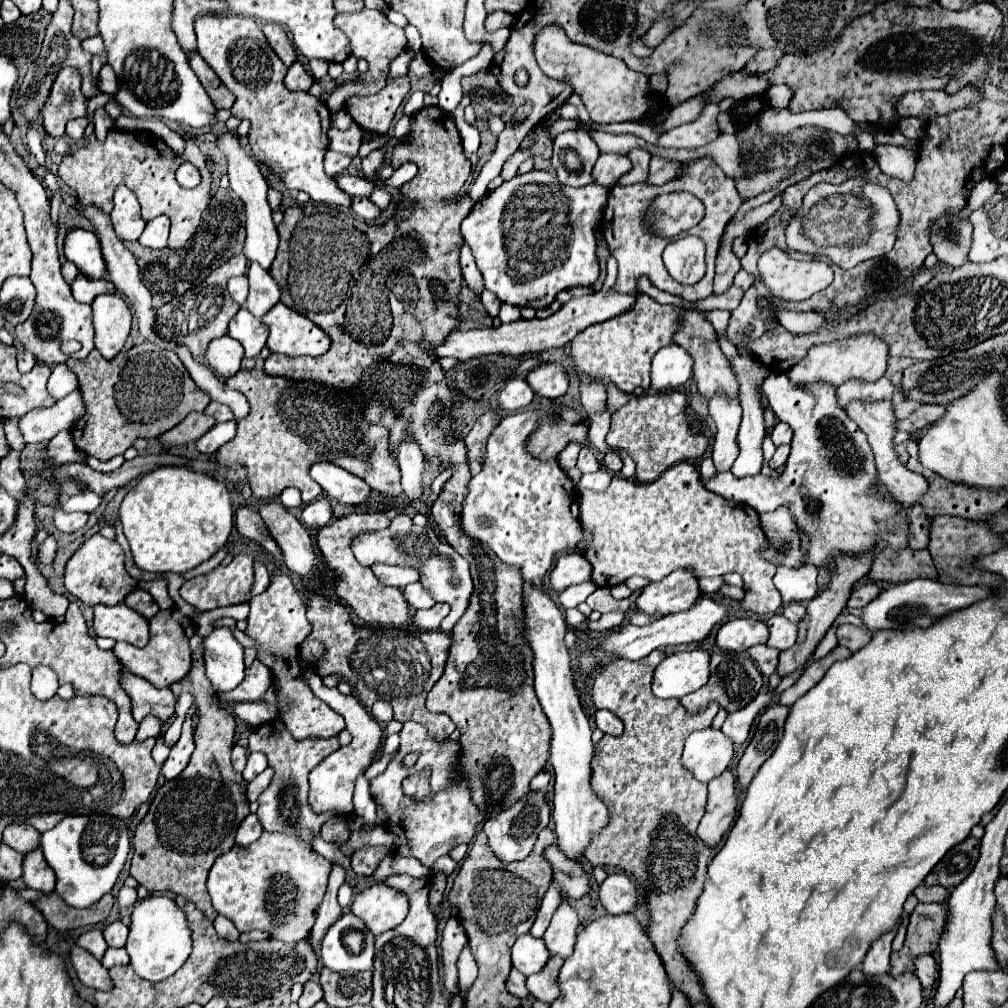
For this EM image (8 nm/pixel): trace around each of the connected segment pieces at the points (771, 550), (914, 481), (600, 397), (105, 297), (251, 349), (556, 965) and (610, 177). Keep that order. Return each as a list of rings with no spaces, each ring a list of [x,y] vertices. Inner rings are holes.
[[[778,508],[772,514],[760,514],[762,528],[770,540],[764,558],[772,564],[784,564],[790,568],[798,568],[804,562],[804,554],[800,552],[800,538],[796,536],[796,522],[786,508]]]
[[[884,400],[884,402],[852,402],[848,406],[848,416],[866,432],[868,442],[872,446],[872,452],[876,456],[876,468],[878,468],[878,482],[880,488],[884,492],[890,492],[892,496],[896,496],[898,502],[904,502],[908,506],[912,506],[914,502],[920,500],[920,496],[924,496],[924,492],[928,492],[928,480],[922,474],[916,474],[912,470],[908,470],[904,464],[900,464],[900,458],[896,456],[896,444],[894,444],[894,436],[896,436],[896,414],[894,414],[894,404]]]
[[[590,382],[580,386],[582,394],[582,406],[586,408],[586,414],[600,414],[606,406],[606,388],[600,382]]]
[[[102,294],[92,302],[96,348],[112,360],[126,344],[132,326],[132,314],[118,294]]]
[[[240,308],[236,316],[230,320],[228,334],[244,346],[246,360],[256,358],[268,340],[268,328],[256,316],[252,316],[246,308]]]
[[[550,956],[546,966],[538,974],[532,974],[532,976],[526,978],[526,988],[534,998],[538,998],[538,1000],[542,1000],[546,1004],[558,998],[560,990],[556,986],[556,978],[558,978],[562,962],[564,960],[560,956]]]
[[[602,154],[592,168],[592,182],[600,184],[604,188],[612,188],[616,180],[632,168],[632,162],[626,156],[618,154]]]

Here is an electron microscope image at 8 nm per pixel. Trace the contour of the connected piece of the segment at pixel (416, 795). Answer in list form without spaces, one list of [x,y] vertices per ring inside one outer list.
[[[426,768],[421,774],[411,775],[402,782],[402,788],[406,796],[412,800],[424,800],[424,796],[431,793],[429,786],[430,769]]]

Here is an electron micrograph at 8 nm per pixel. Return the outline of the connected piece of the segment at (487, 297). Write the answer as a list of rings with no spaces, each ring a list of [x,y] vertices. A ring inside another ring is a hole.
[[[484,290],[480,295],[484,308],[492,318],[496,318],[502,302],[490,291]]]

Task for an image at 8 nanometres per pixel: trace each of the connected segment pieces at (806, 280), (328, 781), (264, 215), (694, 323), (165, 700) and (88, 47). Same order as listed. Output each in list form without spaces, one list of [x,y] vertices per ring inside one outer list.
[[[777,247],[764,252],[759,258],[757,266],[760,280],[770,290],[770,296],[778,298],[778,300],[786,300],[786,302],[806,300],[812,294],[824,290],[834,278],[830,264],[820,262],[820,260],[794,260],[788,256],[786,250]]]
[[[300,658],[300,668],[302,668],[302,676],[304,680],[310,684],[310,690],[314,692],[314,696],[318,696],[320,700],[324,700],[328,706],[332,706],[338,714],[344,716],[346,720],[346,730],[352,734],[352,742],[340,750],[336,750],[334,754],[330,754],[328,758],[324,758],[312,772],[310,772],[310,806],[314,812],[336,812],[336,814],[354,814],[354,806],[352,806],[352,792],[354,792],[354,782],[356,776],[366,770],[372,760],[376,758],[376,754],[382,748],[382,726],[372,720],[370,712],[354,698],[354,696],[344,696],[340,694],[336,688],[326,688],[322,684],[322,678],[316,676],[312,672],[312,668]]]
[[[220,130],[216,132],[218,136],[218,146],[220,150],[228,156],[228,176],[230,176],[230,188],[240,196],[240,200],[246,206],[246,244],[244,244],[244,256],[252,262],[256,260],[262,268],[270,268],[274,256],[276,256],[276,248],[278,248],[278,232],[276,232],[276,224],[272,222],[272,210],[266,202],[266,192],[268,192],[268,182],[262,176],[258,164],[252,160],[252,156],[238,146],[238,142],[234,140],[234,132],[226,132]]]
[[[690,310],[686,312],[686,322],[684,326],[678,330],[678,334],[674,336],[674,342],[678,342],[684,350],[688,350],[688,354],[694,360],[694,368],[692,368],[692,378],[698,384],[698,390],[702,396],[712,398],[716,392],[722,392],[728,398],[740,400],[740,384],[736,380],[736,374],[730,368],[728,358],[724,356],[724,352],[720,350],[720,346],[716,344],[716,330],[712,328],[712,324],[706,320],[704,312],[698,310]]]
[[[122,672],[120,684],[132,700],[132,714],[138,722],[144,716],[152,714],[164,724],[174,714],[176,696],[170,692],[170,688],[154,688],[152,684],[130,672]]]
[[[94,36],[94,38],[88,38],[88,40],[82,40],[82,48],[90,54],[100,54],[102,56],[102,64],[106,62],[106,54],[104,54],[104,46],[102,46],[102,38],[100,36]]]

